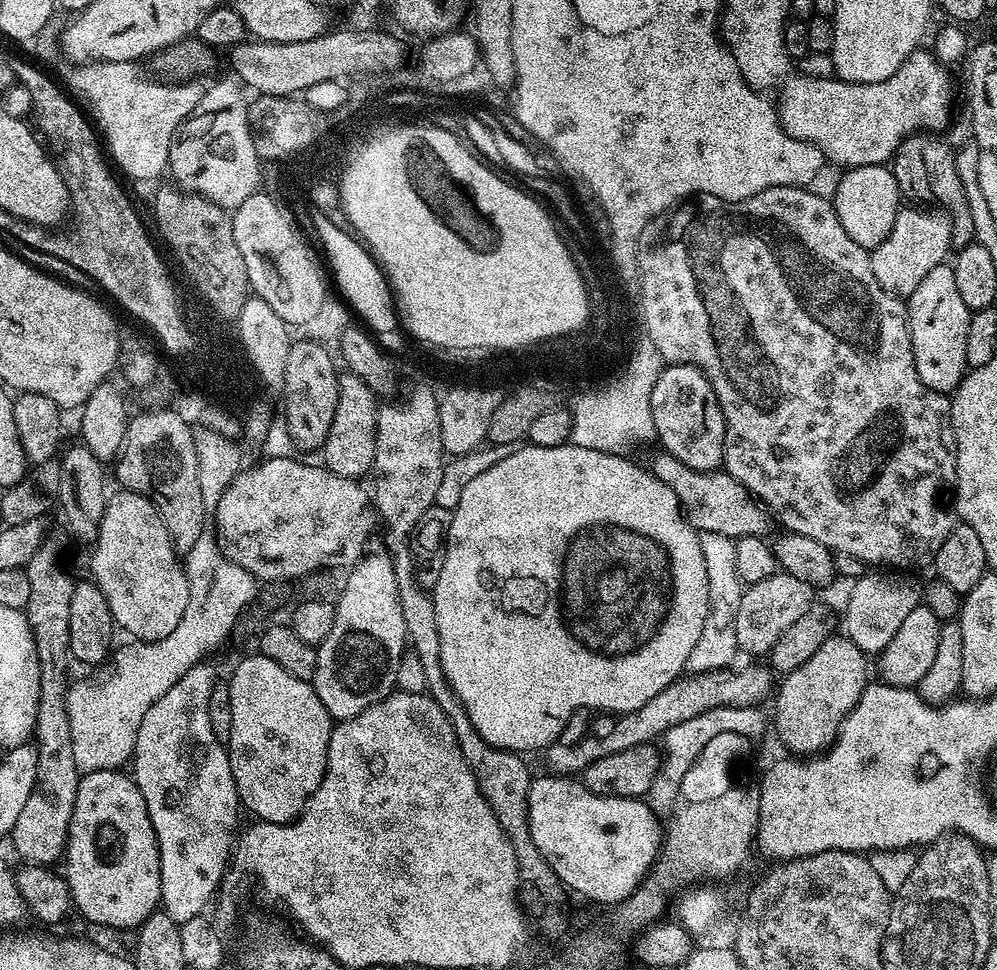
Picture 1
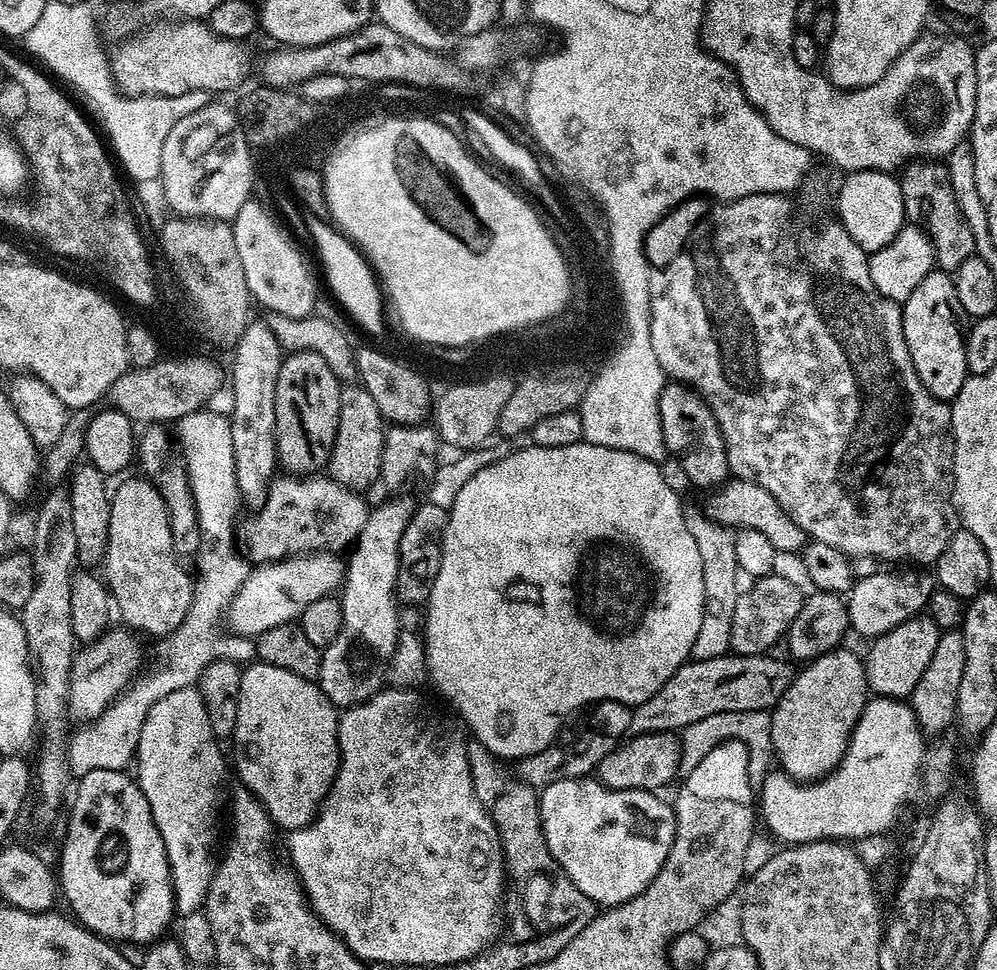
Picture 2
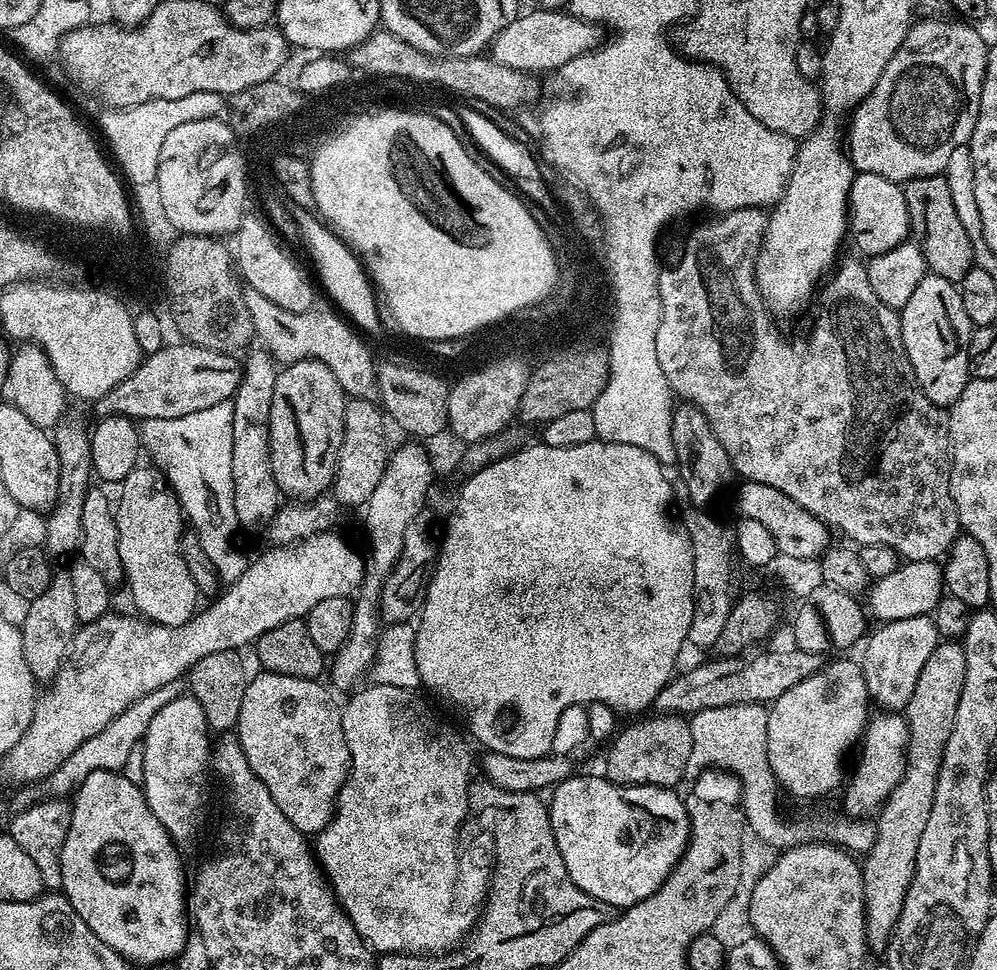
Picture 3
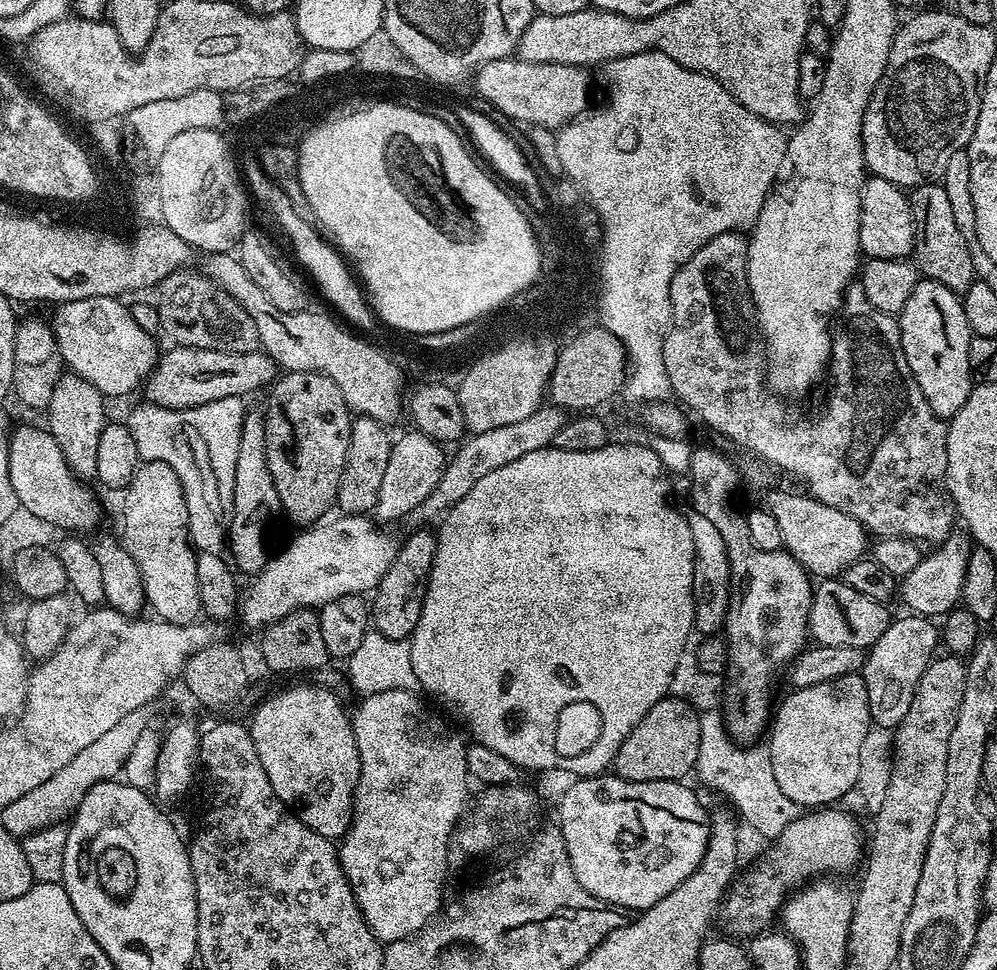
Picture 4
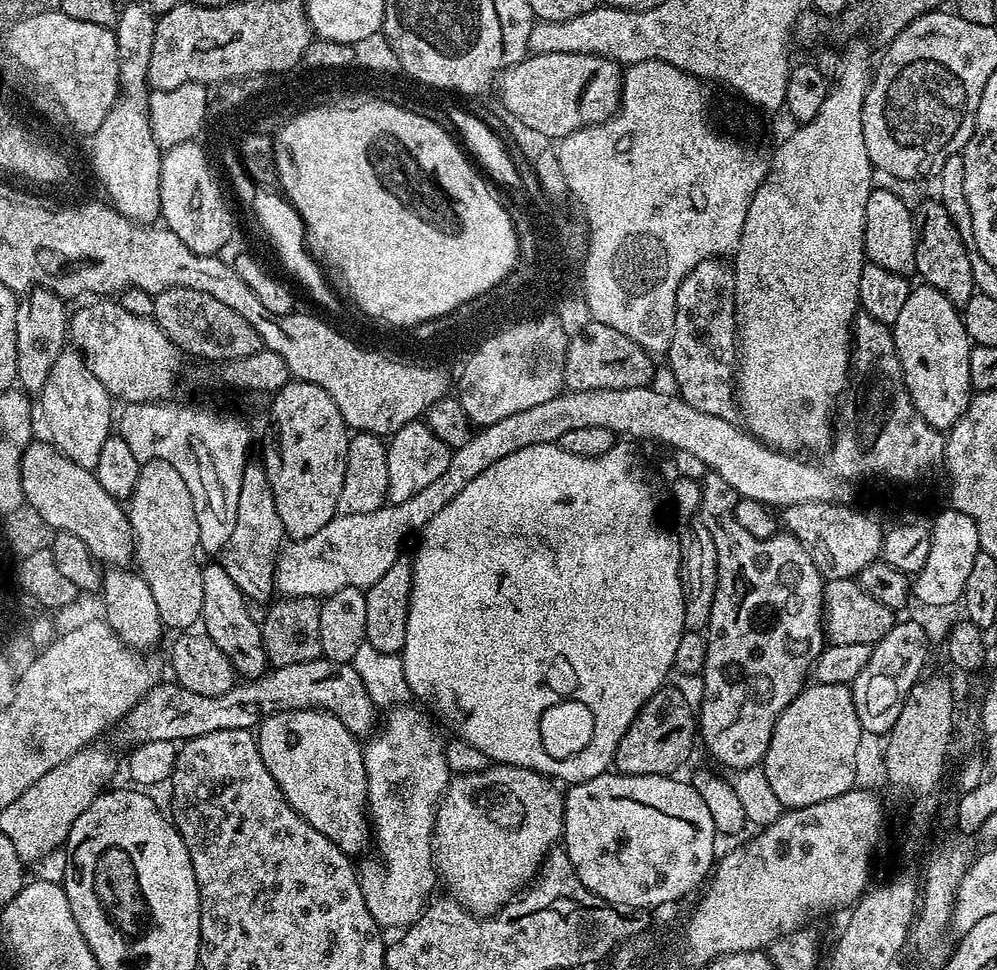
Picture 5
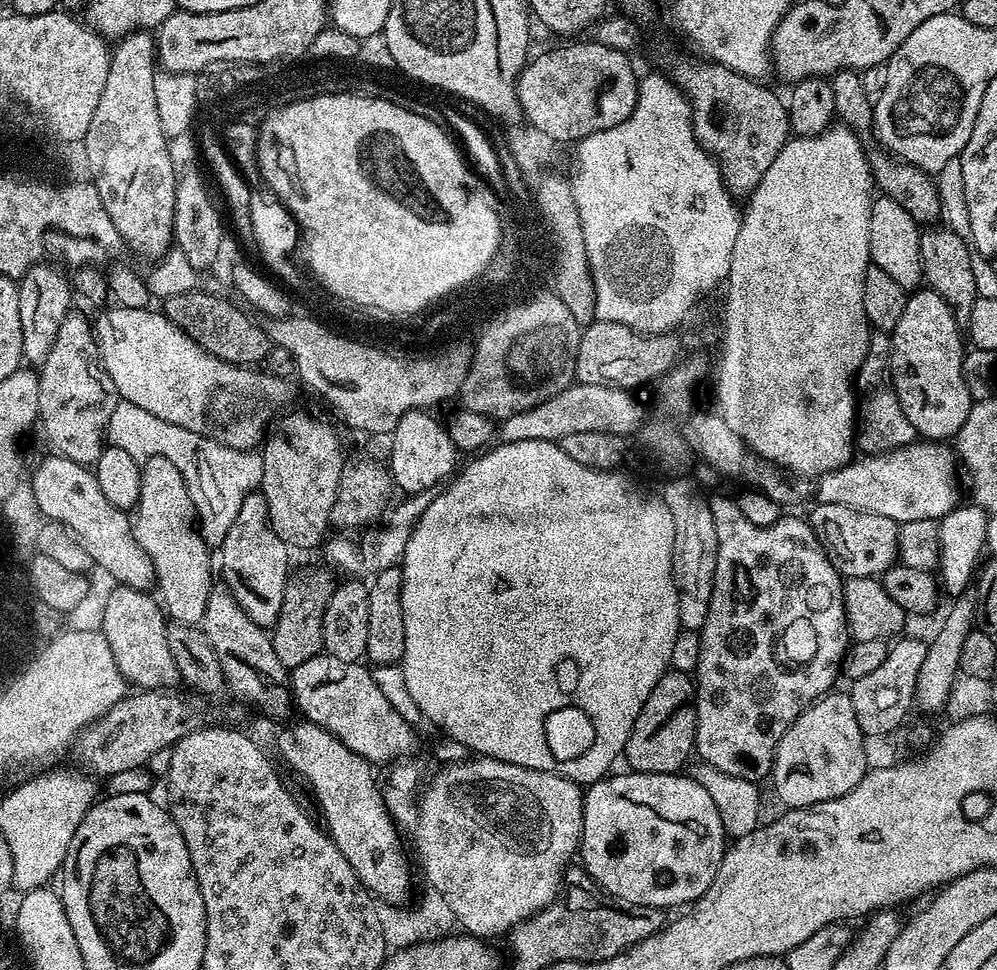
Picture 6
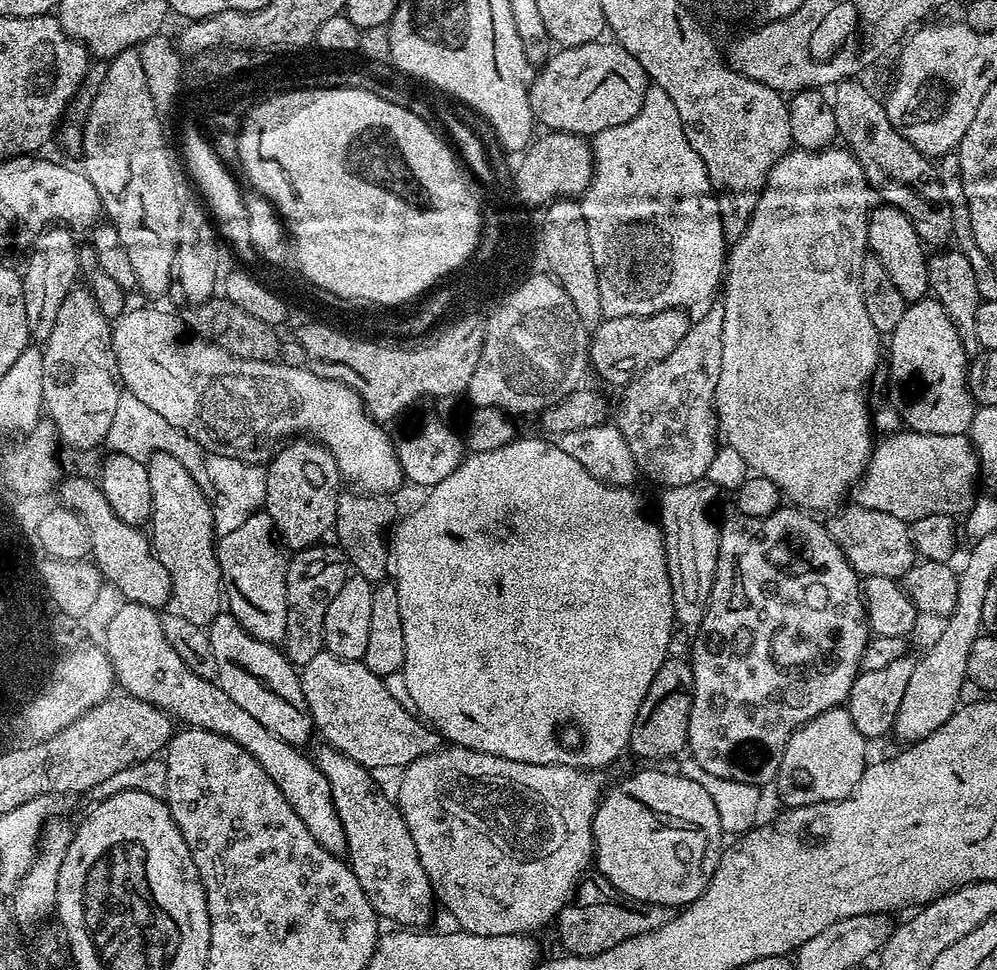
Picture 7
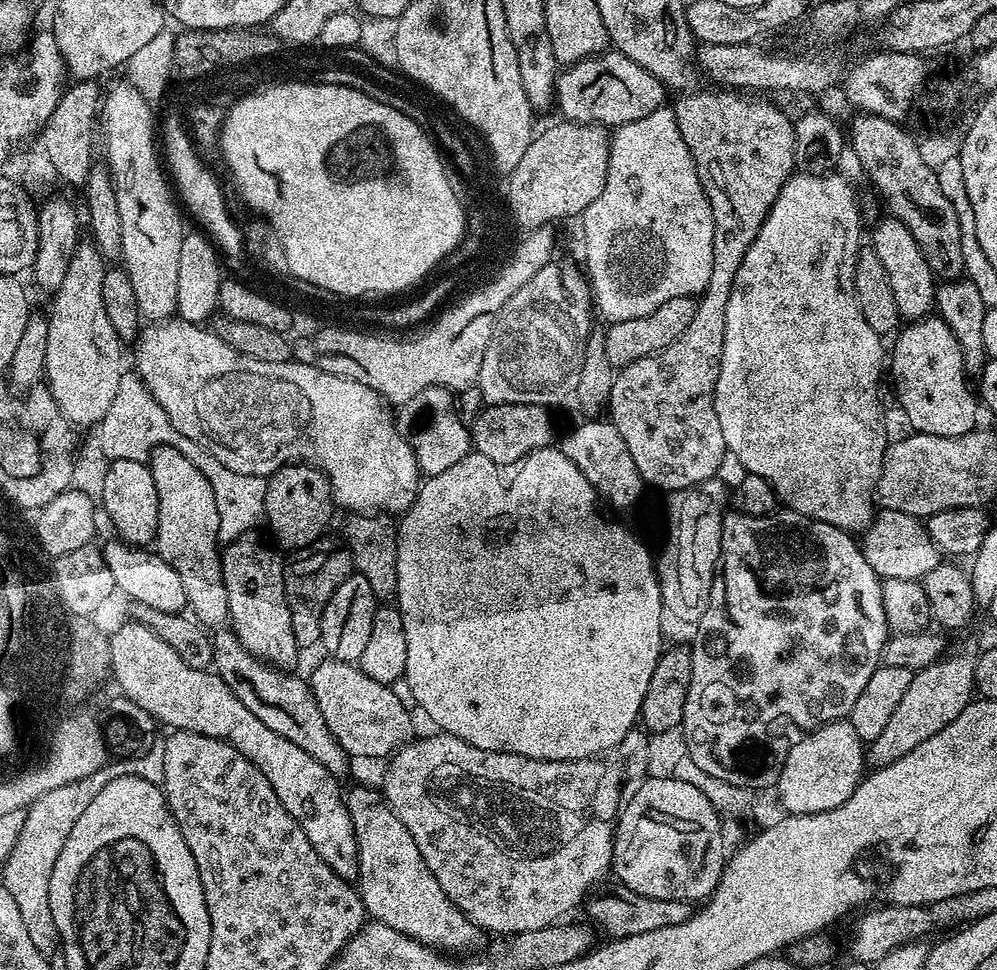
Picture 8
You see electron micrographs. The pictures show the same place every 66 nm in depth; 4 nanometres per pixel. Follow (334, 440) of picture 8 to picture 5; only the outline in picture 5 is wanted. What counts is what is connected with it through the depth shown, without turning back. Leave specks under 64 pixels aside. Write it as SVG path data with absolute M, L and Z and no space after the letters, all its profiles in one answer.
M104 298L92 309L80 308L71 313L70 316L70 340L79 351L84 353L84 362L94 370L98 382L106 386L106 390L120 402L130 404L147 404L149 402L160 402L165 399L168 384L172 380L172 371L176 368L176 356L178 349L170 337L160 329L155 319L146 316L135 316L130 314L120 303Z

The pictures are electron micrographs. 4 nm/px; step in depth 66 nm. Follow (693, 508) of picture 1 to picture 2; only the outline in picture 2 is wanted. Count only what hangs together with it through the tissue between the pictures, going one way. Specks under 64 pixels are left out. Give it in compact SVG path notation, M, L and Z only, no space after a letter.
M731 477L721 485L717 485L707 496L709 497L704 506L702 505L702 510L712 521L730 530L741 528L759 530L780 554L794 551L797 553L803 549L808 538L806 533L778 506L773 495L761 488L760 484L740 477Z

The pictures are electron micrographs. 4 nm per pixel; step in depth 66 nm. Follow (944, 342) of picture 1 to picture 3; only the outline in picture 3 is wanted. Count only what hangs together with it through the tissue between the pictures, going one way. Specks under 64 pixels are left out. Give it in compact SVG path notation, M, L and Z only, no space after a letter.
M926 274L910 294L910 302L899 309L902 346L910 358L914 378L930 402L947 409L966 390L968 375L968 338L973 325L966 318L962 294L953 281Z

